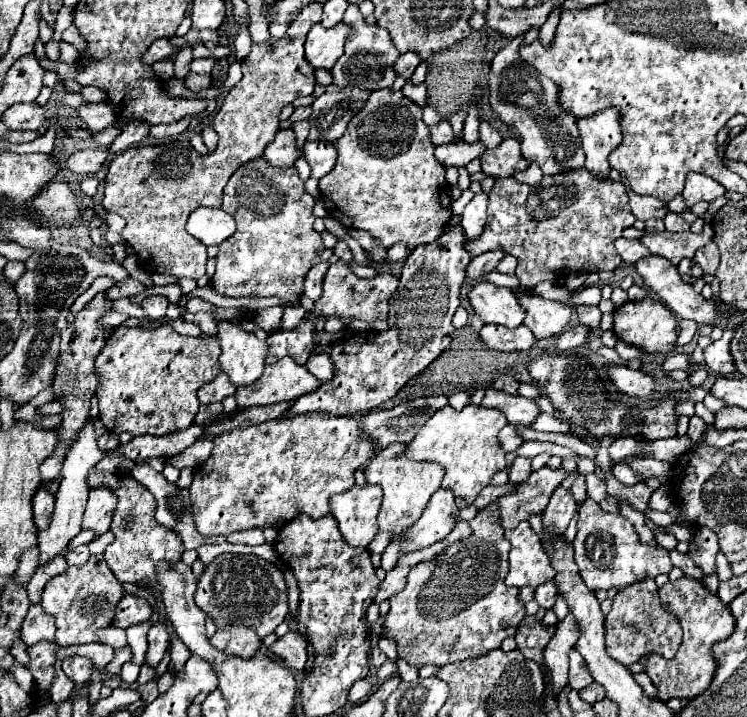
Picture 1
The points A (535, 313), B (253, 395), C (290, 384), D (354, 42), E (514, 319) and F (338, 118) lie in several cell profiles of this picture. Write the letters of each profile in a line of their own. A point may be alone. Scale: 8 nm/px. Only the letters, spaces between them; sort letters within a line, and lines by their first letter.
A
B C
D
E
F

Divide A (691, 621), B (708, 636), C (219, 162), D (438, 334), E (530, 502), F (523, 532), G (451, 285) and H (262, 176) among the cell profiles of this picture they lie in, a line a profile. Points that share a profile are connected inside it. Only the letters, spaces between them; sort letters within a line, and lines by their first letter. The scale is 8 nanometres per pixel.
A B
C
D G
E
F
H

